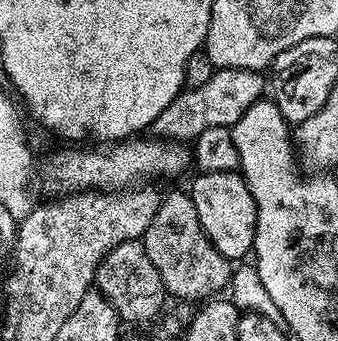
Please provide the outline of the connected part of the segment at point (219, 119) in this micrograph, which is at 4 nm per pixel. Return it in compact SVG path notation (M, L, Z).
M225 67L213 70L210 81L181 90L180 94L174 97L174 101L170 101L170 105L166 105L162 113L158 113L150 128L151 134L161 139L195 141L202 133L206 133L206 129L235 128L236 122L240 118L243 120L251 112L265 91L266 79L259 71Z

